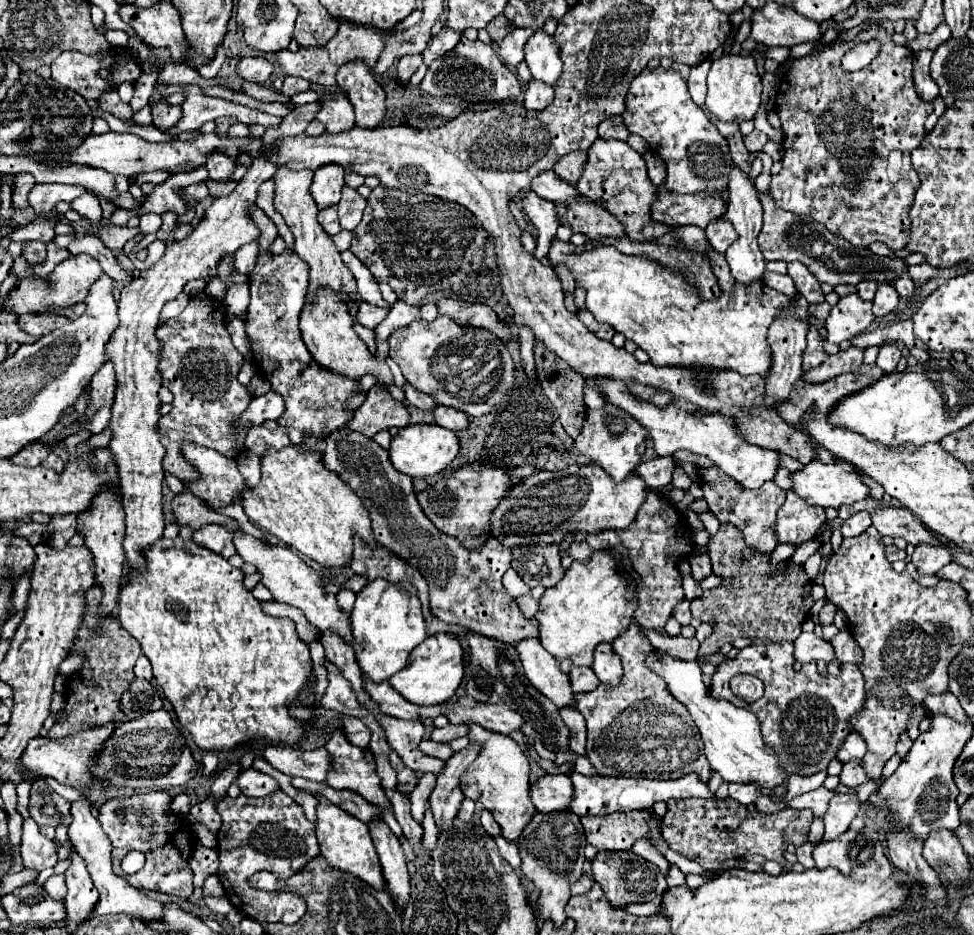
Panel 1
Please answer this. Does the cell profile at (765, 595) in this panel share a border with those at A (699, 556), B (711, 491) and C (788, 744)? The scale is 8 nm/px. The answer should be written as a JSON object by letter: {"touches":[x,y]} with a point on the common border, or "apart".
{"A":{"touches":[710,559]},"B":{"touches":[742,539]},"C":{"touches":[772,641]}}

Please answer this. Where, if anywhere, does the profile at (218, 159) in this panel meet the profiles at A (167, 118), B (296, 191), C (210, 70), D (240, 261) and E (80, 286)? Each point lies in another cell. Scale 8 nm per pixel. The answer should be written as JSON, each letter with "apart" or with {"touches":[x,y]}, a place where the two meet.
{"A":"apart","B":"apart","C":"apart","D":"apart","E":"apart"}

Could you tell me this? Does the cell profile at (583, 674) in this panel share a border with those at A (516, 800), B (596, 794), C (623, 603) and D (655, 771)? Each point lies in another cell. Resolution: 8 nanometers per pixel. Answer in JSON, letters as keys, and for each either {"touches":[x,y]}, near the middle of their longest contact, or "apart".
{"A":"apart","B":"apart","C":{"touches":[581,666]},"D":{"touches":[588,691]}}

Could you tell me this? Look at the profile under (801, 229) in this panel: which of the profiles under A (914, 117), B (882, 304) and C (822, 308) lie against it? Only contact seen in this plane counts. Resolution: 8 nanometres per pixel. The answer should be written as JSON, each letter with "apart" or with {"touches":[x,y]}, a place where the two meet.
{"A":{"touches":[817,222]},"B":{"touches":[886,283]},"C":"apart"}

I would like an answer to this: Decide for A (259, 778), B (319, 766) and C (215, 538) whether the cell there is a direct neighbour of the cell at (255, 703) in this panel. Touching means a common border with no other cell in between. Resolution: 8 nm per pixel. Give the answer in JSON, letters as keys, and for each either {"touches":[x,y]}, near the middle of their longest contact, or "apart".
{"A":"apart","B":{"touches":[286,746]},"C":{"touches":[208,549]}}

